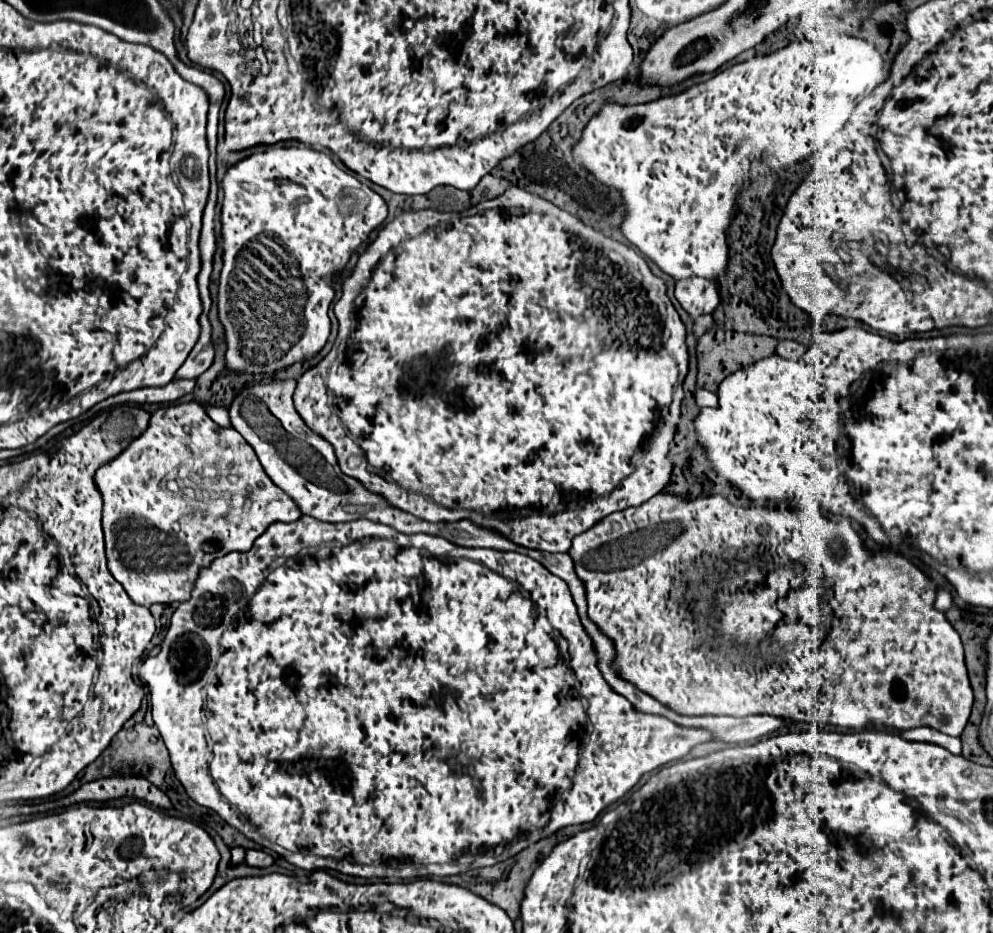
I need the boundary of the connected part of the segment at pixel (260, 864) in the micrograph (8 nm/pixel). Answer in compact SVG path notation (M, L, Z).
M248 850L246 854L246 864L248 866L256 866L256 868L266 868L266 866L272 866L272 856L262 852L262 850Z

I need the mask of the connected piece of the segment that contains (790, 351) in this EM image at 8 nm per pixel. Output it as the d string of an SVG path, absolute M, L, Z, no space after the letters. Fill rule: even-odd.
M780 340L776 347L775 353L786 360L798 360L802 354L806 352L806 348L798 342L790 342L790 340Z

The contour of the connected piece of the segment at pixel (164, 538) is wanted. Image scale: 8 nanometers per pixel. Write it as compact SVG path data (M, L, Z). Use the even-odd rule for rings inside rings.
M178 402L178 404L168 404L168 406L158 408L150 418L148 430L140 438L136 438L122 454L118 454L114 460L110 460L110 462L106 462L106 464L102 464L98 468L98 472L94 476L94 484L96 484L96 488L98 488L98 492L102 494L102 500L104 500L102 528L104 528L104 538L106 538L108 570L122 584L122 588L126 590L130 600L134 604L140 604L140 606L186 602L190 598L190 592L192 592L192 588L196 584L196 578L198 578L200 570L208 568L212 560L216 560L218 556L228 554L230 548L246 548L246 544L250 544L250 538L256 540L274 522L294 522L294 520L298 520L302 516L302 512L294 504L294 500L290 496L286 496L286 492L282 492L268 478L268 474L264 472L264 468L262 468L256 452L252 450L252 446L246 444L246 440L234 428L222 428L222 426L214 424L198 402ZM238 496L246 496L246 506L244 504L234 504L234 500L238 500Z

